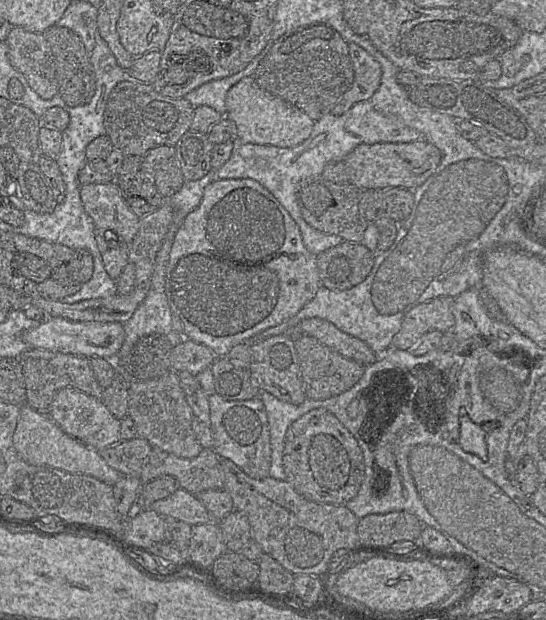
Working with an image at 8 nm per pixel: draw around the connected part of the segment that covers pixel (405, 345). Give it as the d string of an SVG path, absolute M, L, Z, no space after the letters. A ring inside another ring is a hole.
M443 296L410 309L402 320L399 332L392 340L392 347L409 350L429 331L452 331L455 325L453 304L454 297Z

